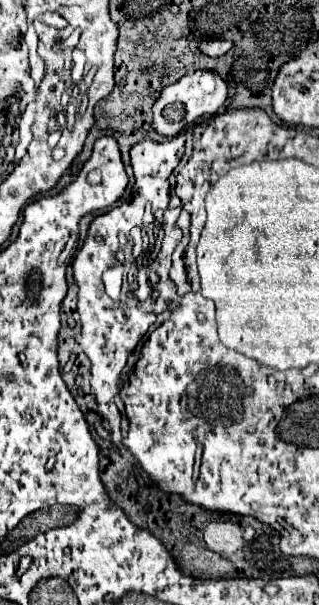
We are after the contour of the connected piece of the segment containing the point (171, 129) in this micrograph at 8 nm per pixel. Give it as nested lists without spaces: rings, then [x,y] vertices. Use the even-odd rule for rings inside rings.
[[[196,70],[192,74],[186,74],[182,76],[176,84],[170,84],[162,90],[160,98],[154,102],[152,106],[152,128],[156,128],[156,132],[160,136],[168,136],[168,138],[174,138],[176,134],[180,134],[184,130],[186,124],[192,124],[196,118],[204,116],[204,114],[214,114],[226,100],[228,96],[228,88],[226,88],[226,82],[216,74],[216,72],[210,72],[210,70]],[[172,102],[182,102],[184,108],[186,108],[186,116],[182,122],[168,122],[164,116],[162,116],[162,110],[172,104]]]

